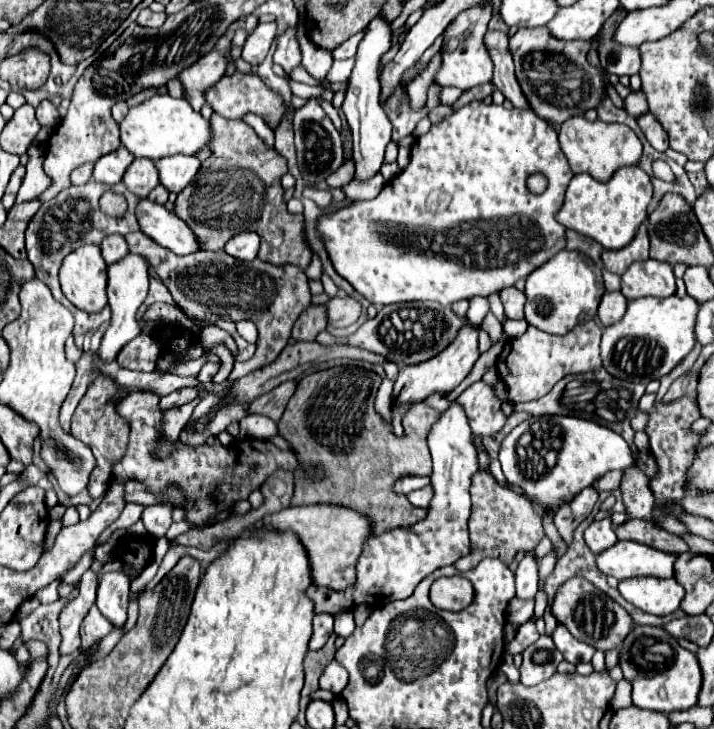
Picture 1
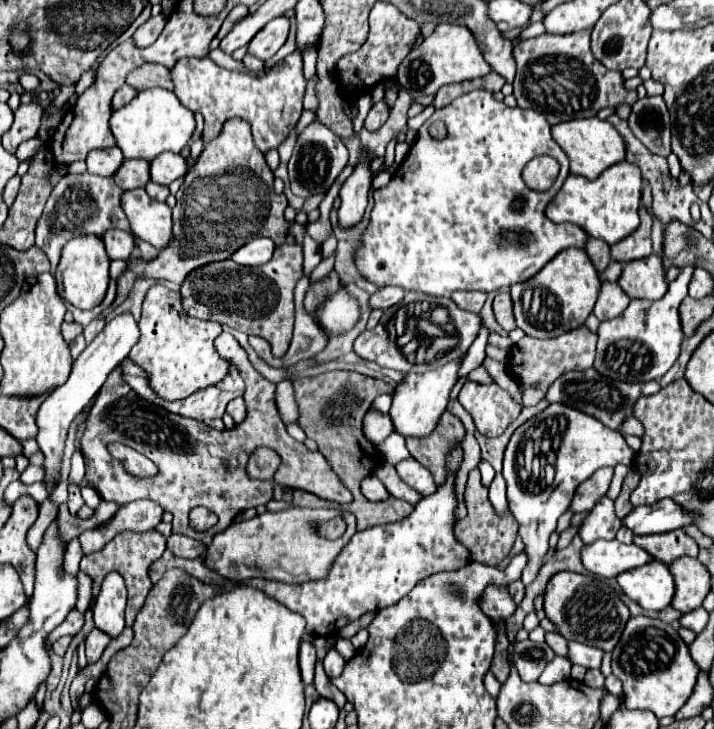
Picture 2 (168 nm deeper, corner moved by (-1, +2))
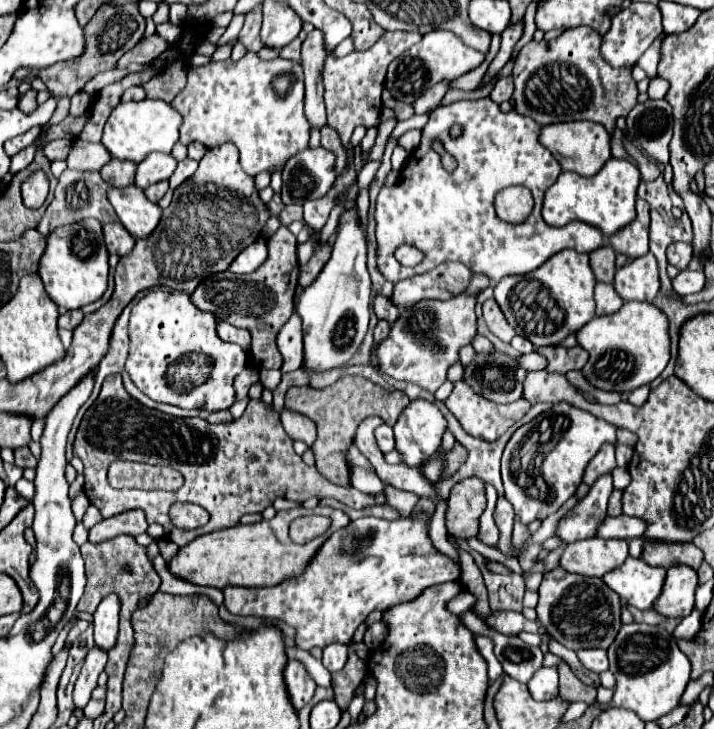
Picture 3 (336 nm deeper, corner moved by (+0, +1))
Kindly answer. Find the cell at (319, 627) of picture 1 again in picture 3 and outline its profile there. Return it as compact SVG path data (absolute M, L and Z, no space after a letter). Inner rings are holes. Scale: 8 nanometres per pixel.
M296 659L288 661L288 665L284 669L284 679L286 679L286 685L288 685L288 693L292 697L292 705L296 707L296 711L300 711L312 699L316 683L308 675L306 667Z

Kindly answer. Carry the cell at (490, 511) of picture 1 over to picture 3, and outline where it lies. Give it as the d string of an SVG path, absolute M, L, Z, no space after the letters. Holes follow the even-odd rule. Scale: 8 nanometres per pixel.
M462 479L448 497L446 527L458 539L478 537L480 515L486 507L484 483L480 479Z

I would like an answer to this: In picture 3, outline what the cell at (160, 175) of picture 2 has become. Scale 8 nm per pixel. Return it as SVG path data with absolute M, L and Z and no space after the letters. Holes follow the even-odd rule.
M152 152L148 155L148 159L144 159L144 163L140 163L136 169L136 185L140 189L146 189L158 181L166 181L174 173L176 165L178 163L172 155Z

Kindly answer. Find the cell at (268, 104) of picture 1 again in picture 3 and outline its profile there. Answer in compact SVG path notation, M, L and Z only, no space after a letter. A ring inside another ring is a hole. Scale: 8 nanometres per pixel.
M248 51L240 61L210 61L204 67L190 67L188 69L188 83L172 101L172 107L182 113L182 145L190 145L192 141L202 143L204 147L212 149L218 143L232 141L240 151L240 165L248 175L258 175L260 171L278 169L282 171L288 157L296 151L308 147L308 133L310 123L304 115L304 75L302 67L296 61L288 59L274 59L274 61L260 61L256 53Z

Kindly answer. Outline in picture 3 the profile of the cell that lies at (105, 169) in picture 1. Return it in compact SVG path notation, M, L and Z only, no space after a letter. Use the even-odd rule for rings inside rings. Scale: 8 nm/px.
M74 141L68 155L68 169L78 171L100 171L112 159L110 151L102 143L80 143Z

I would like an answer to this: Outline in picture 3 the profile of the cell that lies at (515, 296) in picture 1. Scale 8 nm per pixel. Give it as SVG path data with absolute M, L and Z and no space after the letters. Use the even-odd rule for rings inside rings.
M486 299L482 309L484 309L484 319L486 319L490 331L492 331L496 337L500 337L502 341L510 343L510 339L512 339L516 333L514 333L512 327L508 325L508 321L506 321L500 305L496 303L496 299Z

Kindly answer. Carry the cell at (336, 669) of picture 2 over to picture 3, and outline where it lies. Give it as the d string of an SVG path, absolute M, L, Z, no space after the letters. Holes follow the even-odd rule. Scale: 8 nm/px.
M332 643L328 647L324 647L324 657L322 663L330 673L340 671L346 665L348 659L348 645L340 645L340 643Z

